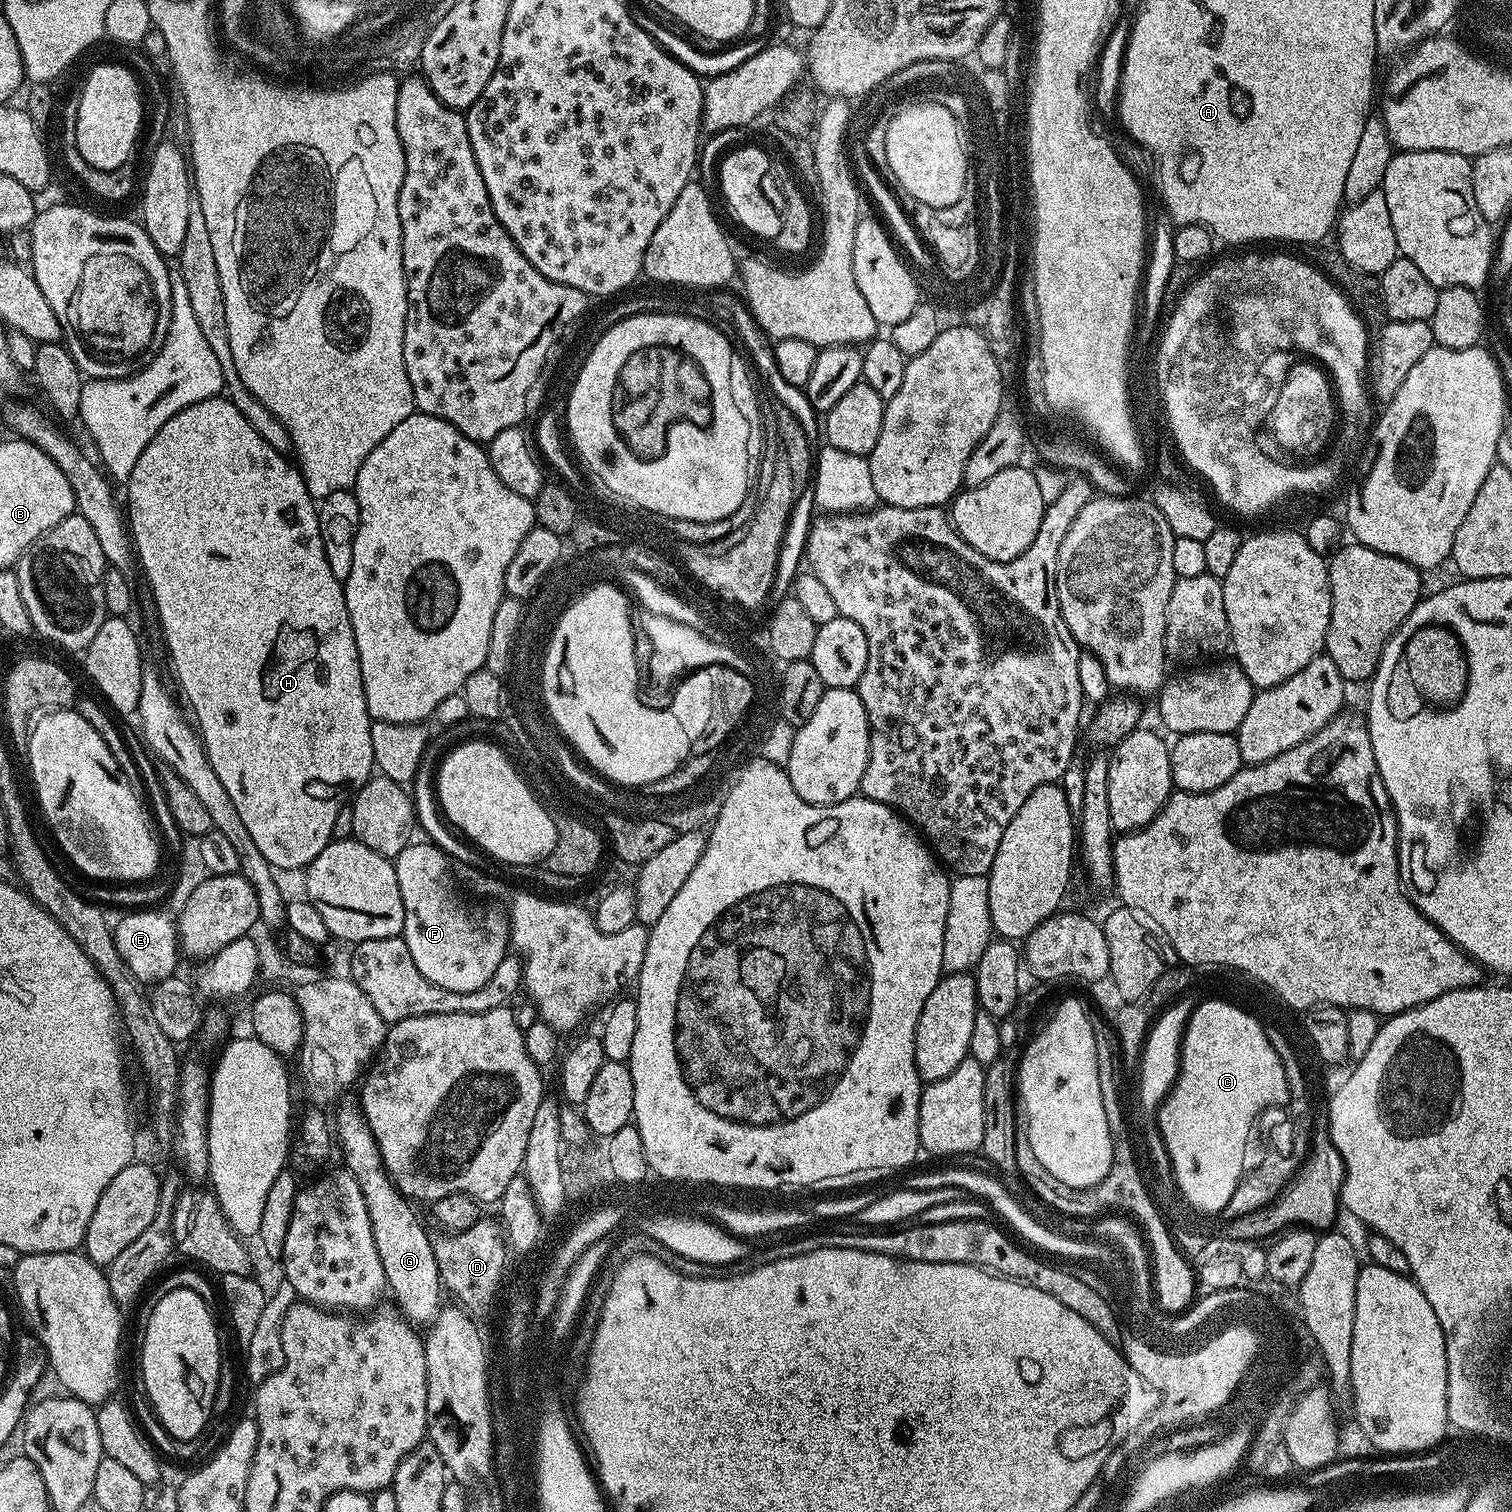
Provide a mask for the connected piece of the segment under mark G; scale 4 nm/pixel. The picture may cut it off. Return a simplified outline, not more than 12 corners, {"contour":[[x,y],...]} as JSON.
{"contour":[[355,1099],[336,1110],[385,1283],[410,1324],[442,1307],[433,1239],[386,1172]]}

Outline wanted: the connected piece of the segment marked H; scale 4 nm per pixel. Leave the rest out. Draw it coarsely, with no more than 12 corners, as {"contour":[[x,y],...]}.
{"contour":[[226,398],[126,521],[218,782],[304,870],[374,775],[299,467]]}

